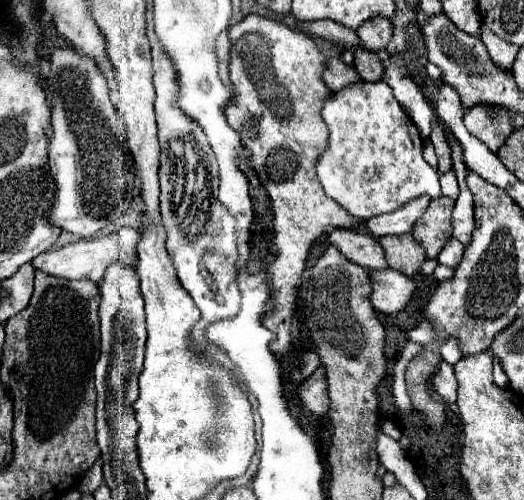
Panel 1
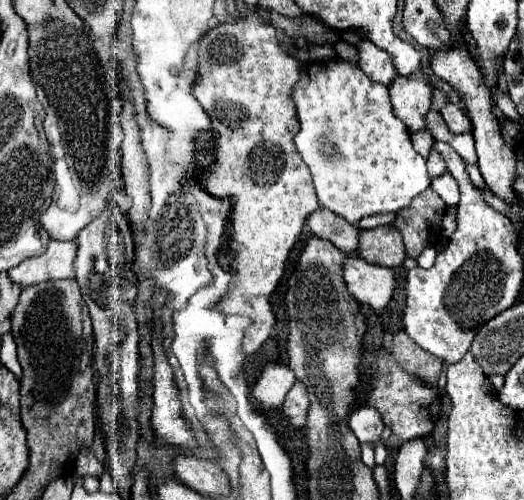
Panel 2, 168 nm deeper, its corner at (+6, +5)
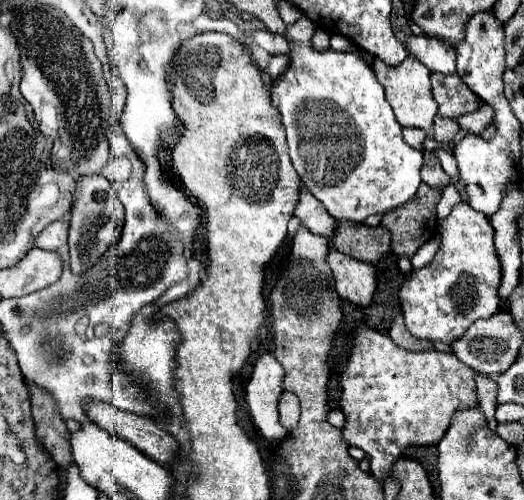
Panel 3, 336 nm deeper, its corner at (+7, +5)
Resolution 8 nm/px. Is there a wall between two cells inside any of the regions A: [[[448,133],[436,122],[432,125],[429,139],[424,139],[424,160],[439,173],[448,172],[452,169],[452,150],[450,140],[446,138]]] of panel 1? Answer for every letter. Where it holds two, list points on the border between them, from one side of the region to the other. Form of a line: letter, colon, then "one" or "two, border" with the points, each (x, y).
A: two, border (429, 139), (436, 155), (438, 168)

